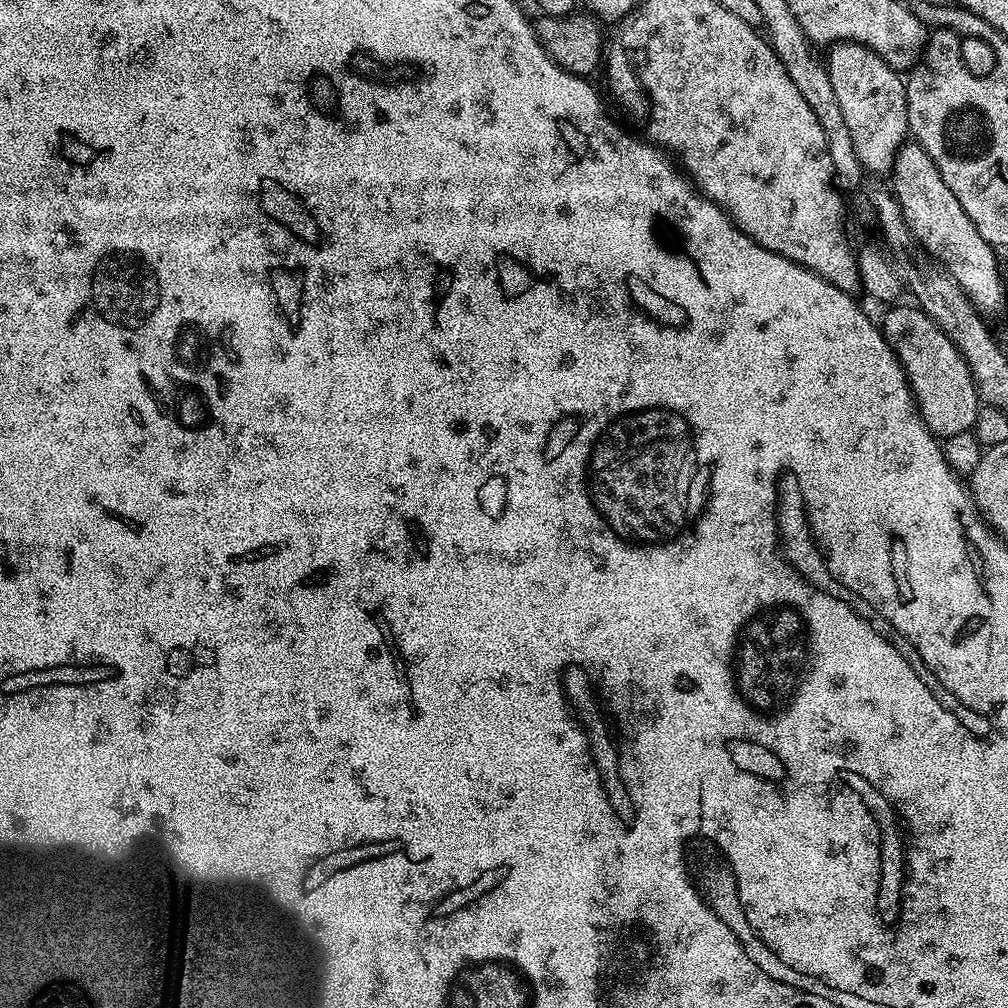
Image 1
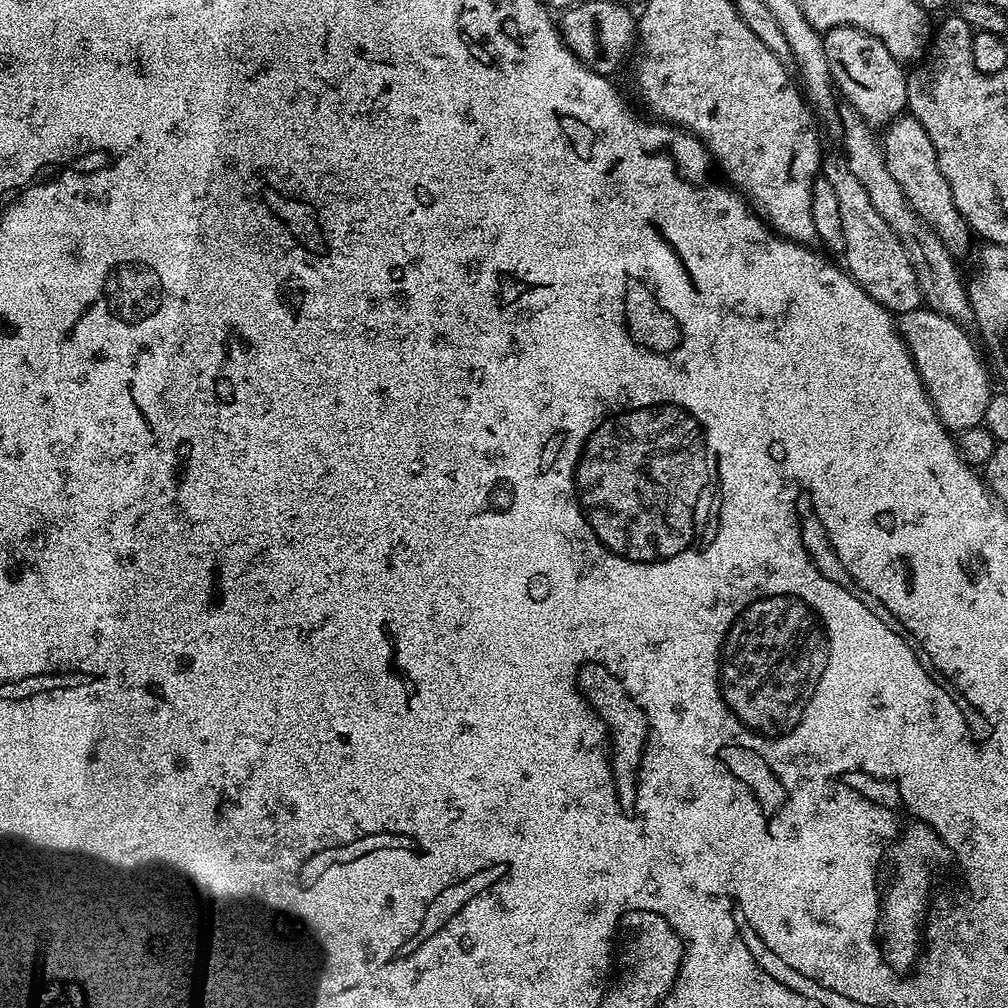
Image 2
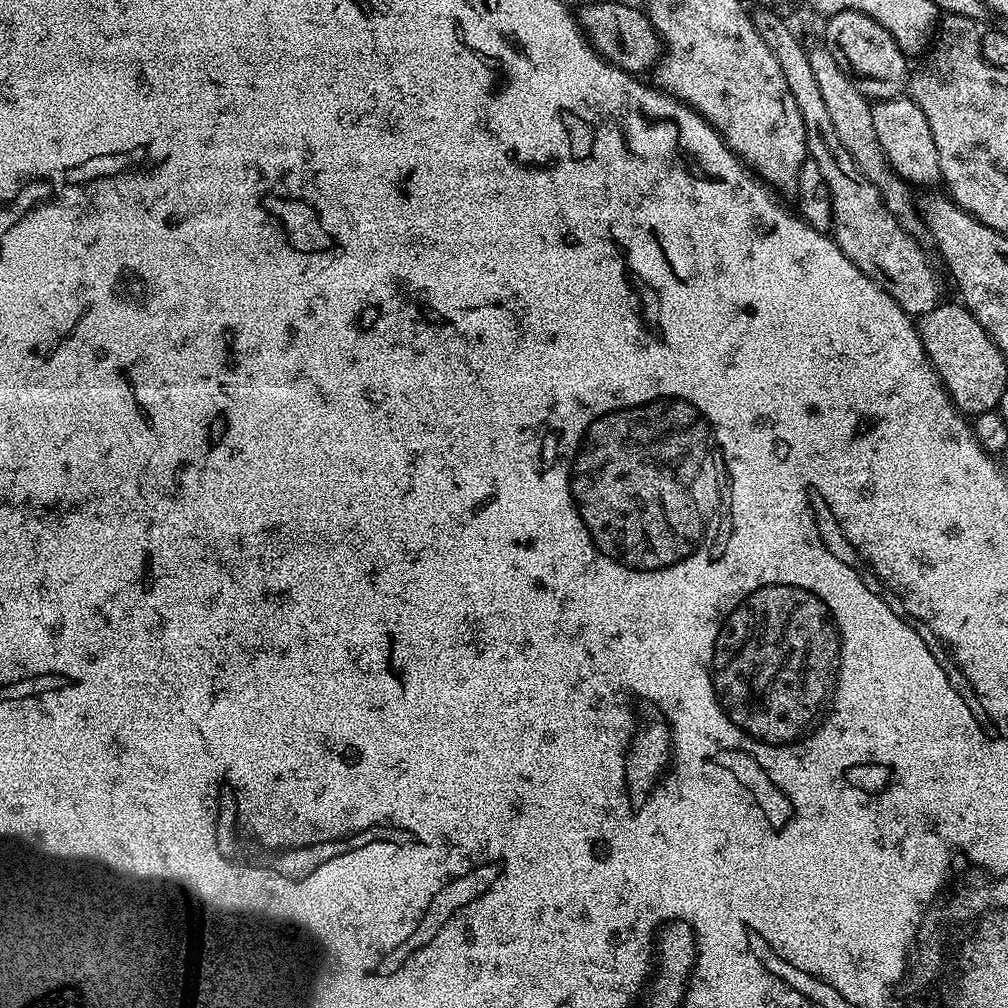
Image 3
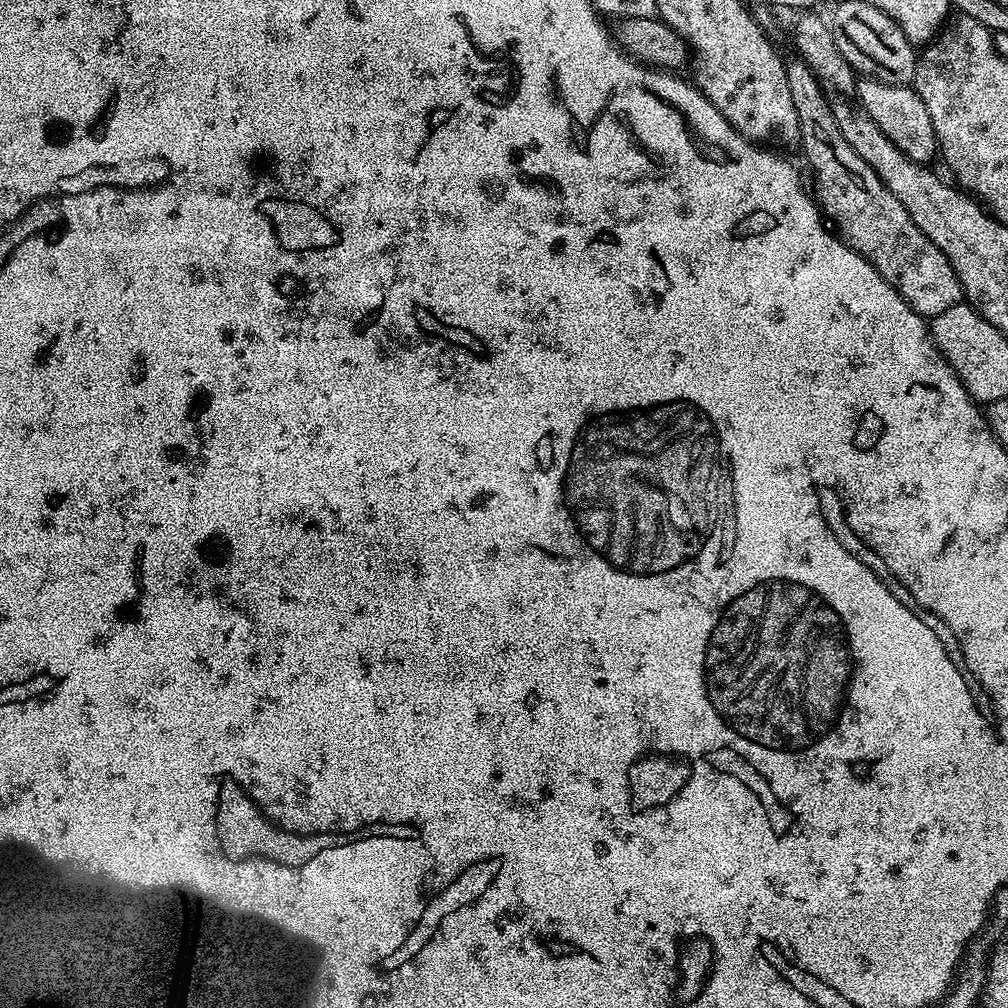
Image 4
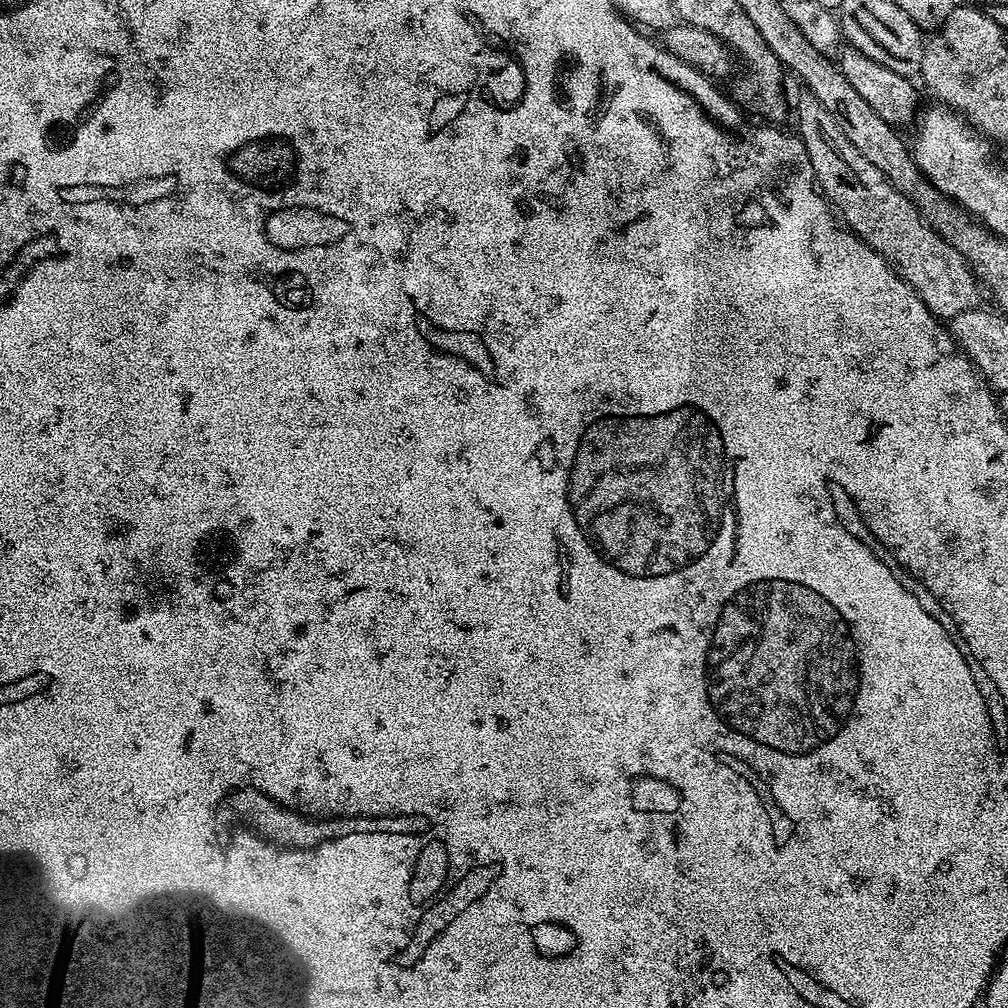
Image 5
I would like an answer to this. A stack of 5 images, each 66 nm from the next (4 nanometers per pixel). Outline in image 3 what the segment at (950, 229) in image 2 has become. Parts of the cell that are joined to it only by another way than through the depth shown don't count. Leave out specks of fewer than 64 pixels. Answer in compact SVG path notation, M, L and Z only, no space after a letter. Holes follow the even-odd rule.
M897 98L895 100L878 100L874 104L874 115L876 118L876 129L878 130L878 142L882 142L884 153L892 168L896 171L901 180L913 182L917 180L920 184L941 183L940 163L938 162L938 146L934 146L930 134L930 122L922 114L922 110L910 98Z

